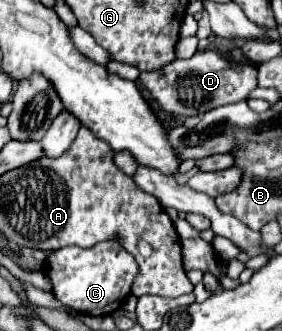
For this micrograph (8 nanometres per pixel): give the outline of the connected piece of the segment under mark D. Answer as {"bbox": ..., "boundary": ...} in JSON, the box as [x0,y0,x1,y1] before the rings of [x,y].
{"bbox":[139,51,257,117],"boundary":[[[201,51],[201,53],[195,53],[191,59],[177,59],[177,61],[167,63],[163,69],[141,73],[139,83],[145,89],[149,89],[149,93],[159,101],[159,105],[169,115],[191,117],[191,115],[199,115],[199,113],[205,113],[209,109],[215,109],[215,107],[221,107],[221,105],[227,105],[227,103],[237,103],[237,101],[247,99],[249,91],[253,91],[257,87],[257,69],[251,67],[251,65],[235,65],[235,63],[223,59],[215,51]]]}

